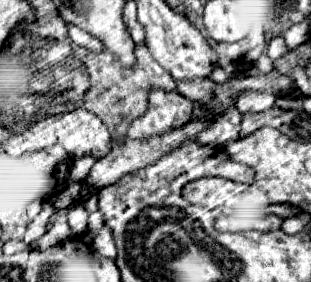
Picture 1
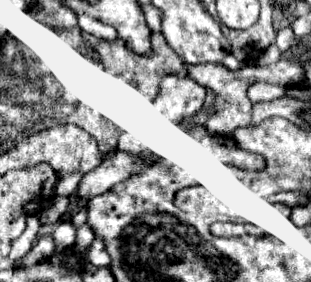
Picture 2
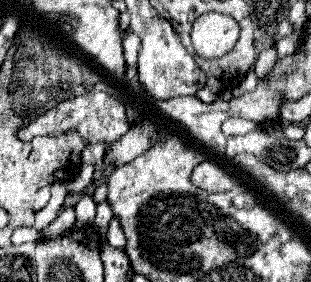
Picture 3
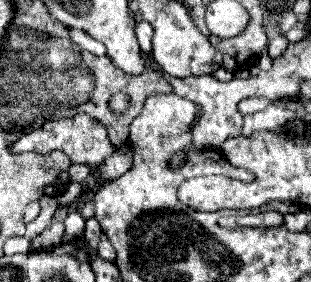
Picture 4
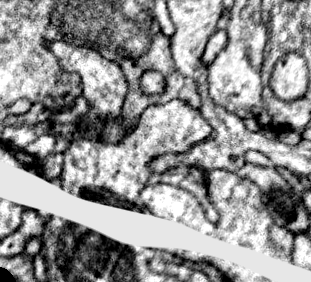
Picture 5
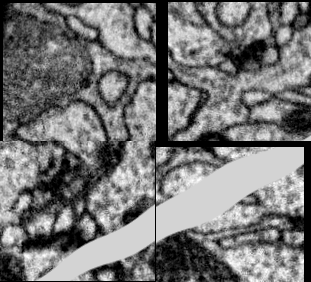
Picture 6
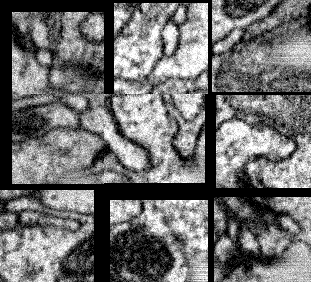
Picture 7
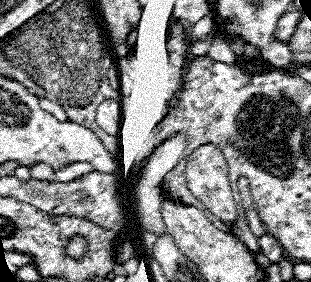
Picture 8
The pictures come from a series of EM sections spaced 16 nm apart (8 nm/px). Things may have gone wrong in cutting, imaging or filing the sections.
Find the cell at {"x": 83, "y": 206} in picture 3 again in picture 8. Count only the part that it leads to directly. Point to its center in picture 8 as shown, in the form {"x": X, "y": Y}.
{"x": 202, "y": 28}

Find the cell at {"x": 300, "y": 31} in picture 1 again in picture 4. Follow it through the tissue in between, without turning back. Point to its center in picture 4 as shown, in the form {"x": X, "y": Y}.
{"x": 296, "y": 34}

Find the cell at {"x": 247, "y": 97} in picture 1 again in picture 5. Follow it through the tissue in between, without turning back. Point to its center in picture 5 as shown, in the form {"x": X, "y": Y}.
{"x": 256, "y": 158}

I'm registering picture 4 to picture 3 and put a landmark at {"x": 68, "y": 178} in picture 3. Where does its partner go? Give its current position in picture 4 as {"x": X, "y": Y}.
{"x": 57, "y": 192}

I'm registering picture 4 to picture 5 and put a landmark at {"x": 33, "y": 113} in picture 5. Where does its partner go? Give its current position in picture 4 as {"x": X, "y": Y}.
{"x": 45, "y": 209}

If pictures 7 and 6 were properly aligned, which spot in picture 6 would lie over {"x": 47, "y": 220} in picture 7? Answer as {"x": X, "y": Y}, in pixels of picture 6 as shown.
{"x": 251, "y": 236}

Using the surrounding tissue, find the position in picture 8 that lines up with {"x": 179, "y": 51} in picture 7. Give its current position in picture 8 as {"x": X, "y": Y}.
{"x": 80, "y": 157}

